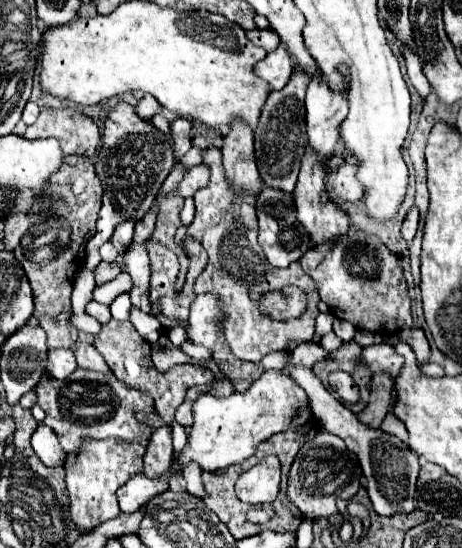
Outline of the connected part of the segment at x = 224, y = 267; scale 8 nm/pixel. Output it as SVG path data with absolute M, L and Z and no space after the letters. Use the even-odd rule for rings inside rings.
M210 147L204 151L204 163L210 167L210 185L206 189L200 189L198 193L194 193L194 201L196 201L196 217L192 221L190 227L186 227L186 233L196 239L198 243L202 243L202 247L208 253L208 265L204 269L204 273L196 279L194 283L194 291L196 295L202 293L216 293L222 299L222 311L226 313L224 317L224 335L226 341L230 345L230 351L236 353L238 359L244 361L260 361L270 349L278 351L278 349L286 349L292 351L294 345L298 341L310 341L314 335L314 321L318 317L318 291L316 285L312 281L310 275L306 275L306 271L302 269L302 265L296 261L294 265L286 267L286 269L274 269L266 257L262 257L262 247L256 241L258 235L258 225L256 225L256 199L254 197L246 197L242 193L234 193L230 189L230 185L226 185L226 177L224 177L224 169L222 169L222 155L220 149ZM286 285L298 285L302 289L306 289L308 293L308 309L302 317L298 317L296 321L288 321L288 323L280 323L280 321L270 321L268 317L262 317L262 313L258 313L258 307L254 303L250 303L248 299L248 291L250 289L258 289L258 291L274 291L274 289L282 289Z

